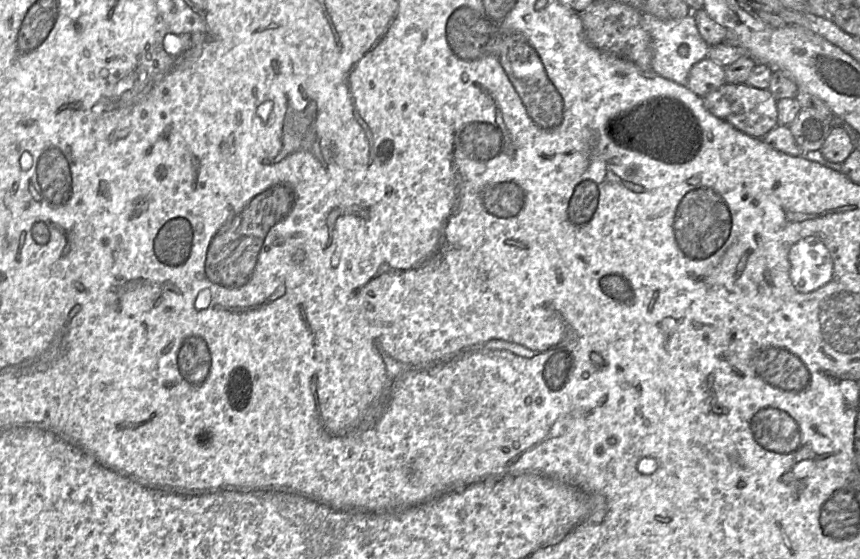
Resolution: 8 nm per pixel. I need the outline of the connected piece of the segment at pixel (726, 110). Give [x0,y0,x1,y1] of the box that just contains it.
[702,83,779,138]

